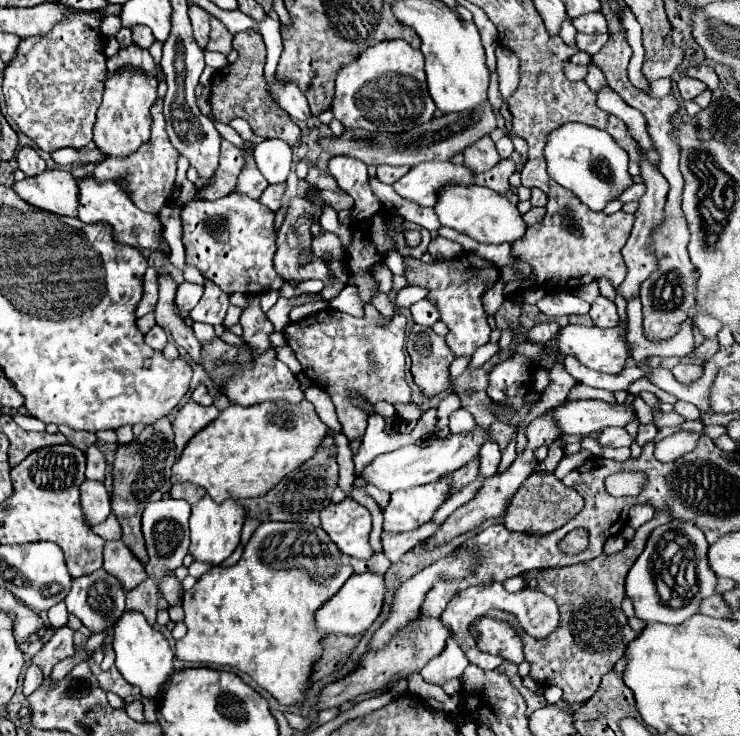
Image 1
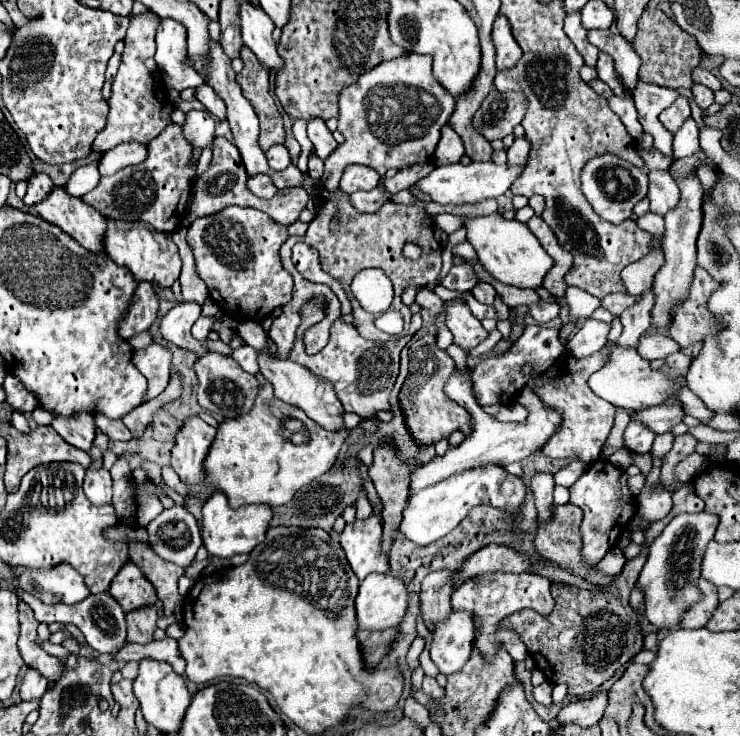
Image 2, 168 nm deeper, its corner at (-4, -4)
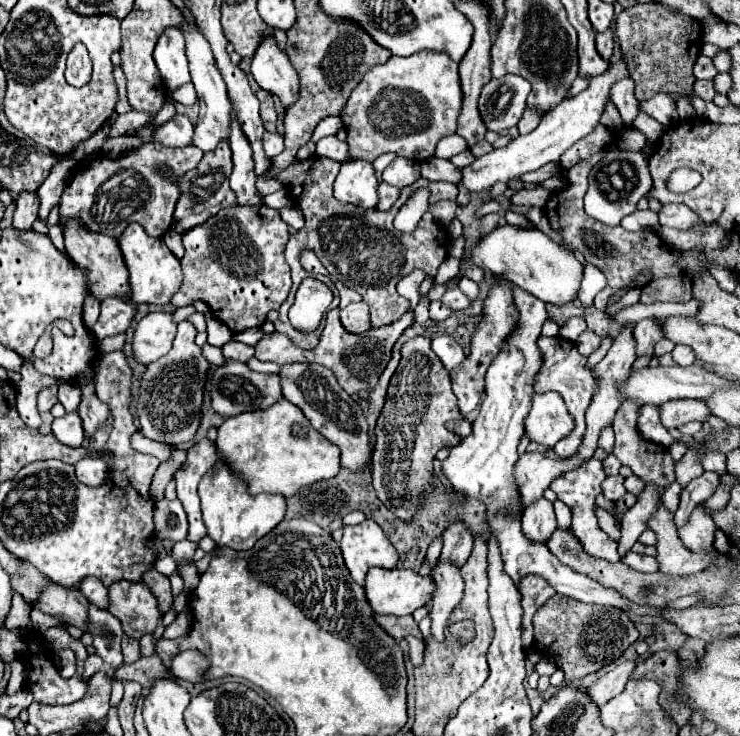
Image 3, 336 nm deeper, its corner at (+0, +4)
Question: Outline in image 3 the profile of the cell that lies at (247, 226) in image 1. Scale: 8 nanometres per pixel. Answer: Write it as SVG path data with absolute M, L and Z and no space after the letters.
M231 206L221 208L207 222L187 230L183 234L185 256L181 258L183 284L171 298L175 308L193 304L193 300L203 300L215 316L227 324L233 332L243 332L247 328L259 328L269 310L277 310L291 290L291 274L283 258L283 248L289 240L289 226L281 220L279 210L269 206Z

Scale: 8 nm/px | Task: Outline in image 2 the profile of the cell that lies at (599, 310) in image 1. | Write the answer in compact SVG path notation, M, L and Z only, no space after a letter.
M589 318L583 328L569 340L567 348L571 350L573 356L577 358L585 358L597 350L601 350L607 344L607 334L609 334L611 326L607 322L601 320L593 320Z

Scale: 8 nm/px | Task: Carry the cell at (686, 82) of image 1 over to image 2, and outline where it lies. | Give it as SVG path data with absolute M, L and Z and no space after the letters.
M695 84L691 90L693 90L693 94L695 94L697 104L699 104L703 110L707 110L707 108L713 104L713 90L711 90L711 88L701 86L701 84Z

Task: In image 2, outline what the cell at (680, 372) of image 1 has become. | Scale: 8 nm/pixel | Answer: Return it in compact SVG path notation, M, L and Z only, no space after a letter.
M685 386L685 388L681 388L681 392L679 392L679 400L685 404L685 410L687 410L687 414L691 414L691 416L695 416L699 422L709 422L715 414L711 412L711 410L707 410L705 408L705 404Z

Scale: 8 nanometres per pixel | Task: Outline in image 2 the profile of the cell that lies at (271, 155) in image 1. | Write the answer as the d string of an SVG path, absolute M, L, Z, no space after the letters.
M283 144L271 146L271 148L265 152L265 156L267 156L267 162L269 162L269 166L271 166L275 172L279 172L279 170L285 170L285 168L291 164L289 152L287 152L287 148L285 148Z

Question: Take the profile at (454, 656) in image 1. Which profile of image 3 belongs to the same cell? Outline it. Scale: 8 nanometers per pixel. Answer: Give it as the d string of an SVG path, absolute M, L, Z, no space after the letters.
M437 562L435 568L435 592L431 600L431 634L437 642L445 642L445 628L449 624L449 616L457 608L463 598L463 578L459 568Z

